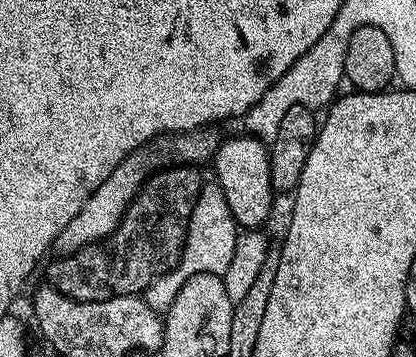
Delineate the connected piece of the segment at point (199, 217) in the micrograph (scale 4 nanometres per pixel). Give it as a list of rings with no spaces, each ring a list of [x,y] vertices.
[[[214,181],[204,182],[199,188],[199,196],[193,205],[193,213],[189,217],[187,238],[183,250],[177,256],[177,262],[170,271],[157,277],[147,286],[145,298],[147,304],[155,311],[165,313],[177,301],[177,293],[181,293],[181,285],[194,275],[217,275],[222,277],[233,262],[233,249],[237,249],[237,241],[241,228],[236,223],[229,205],[225,201],[225,193]]]

